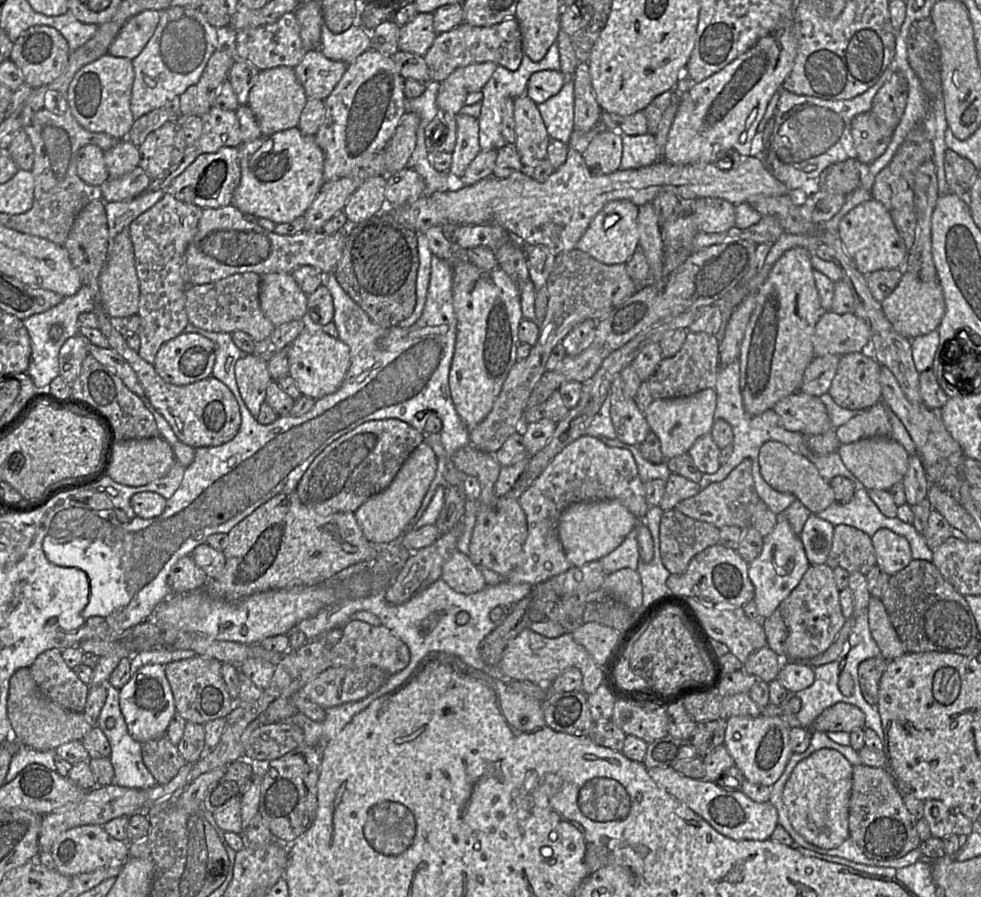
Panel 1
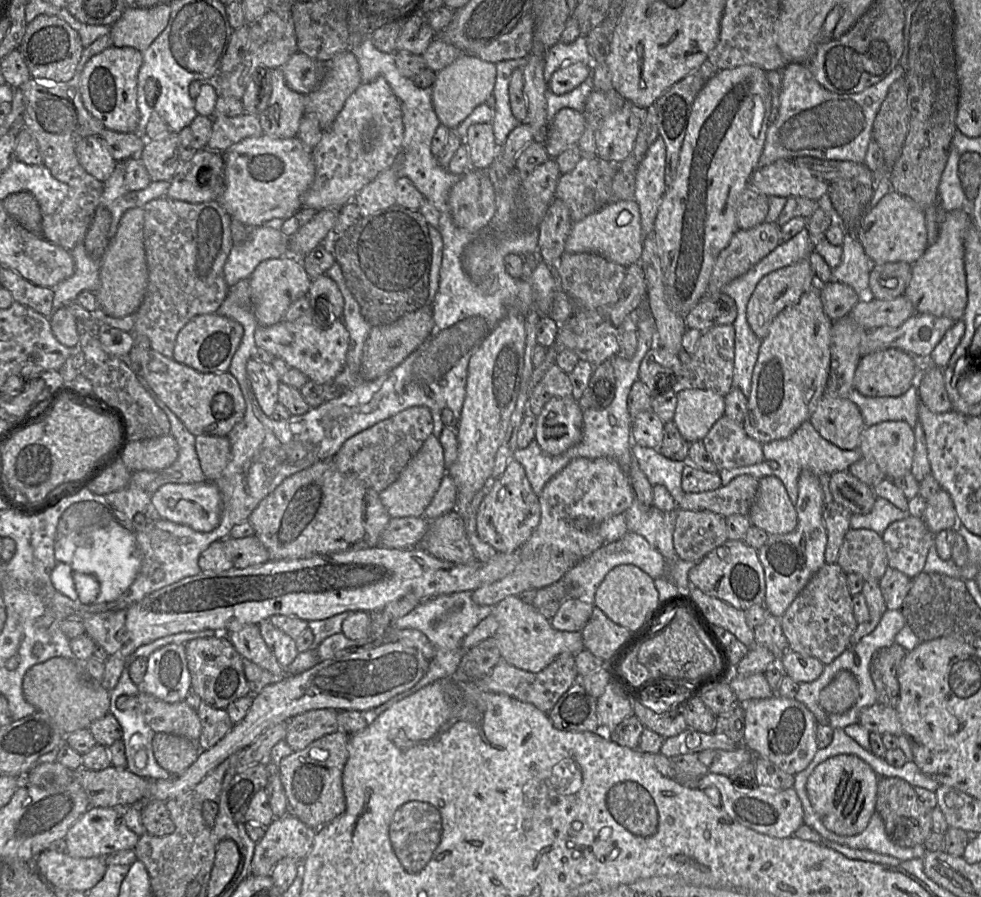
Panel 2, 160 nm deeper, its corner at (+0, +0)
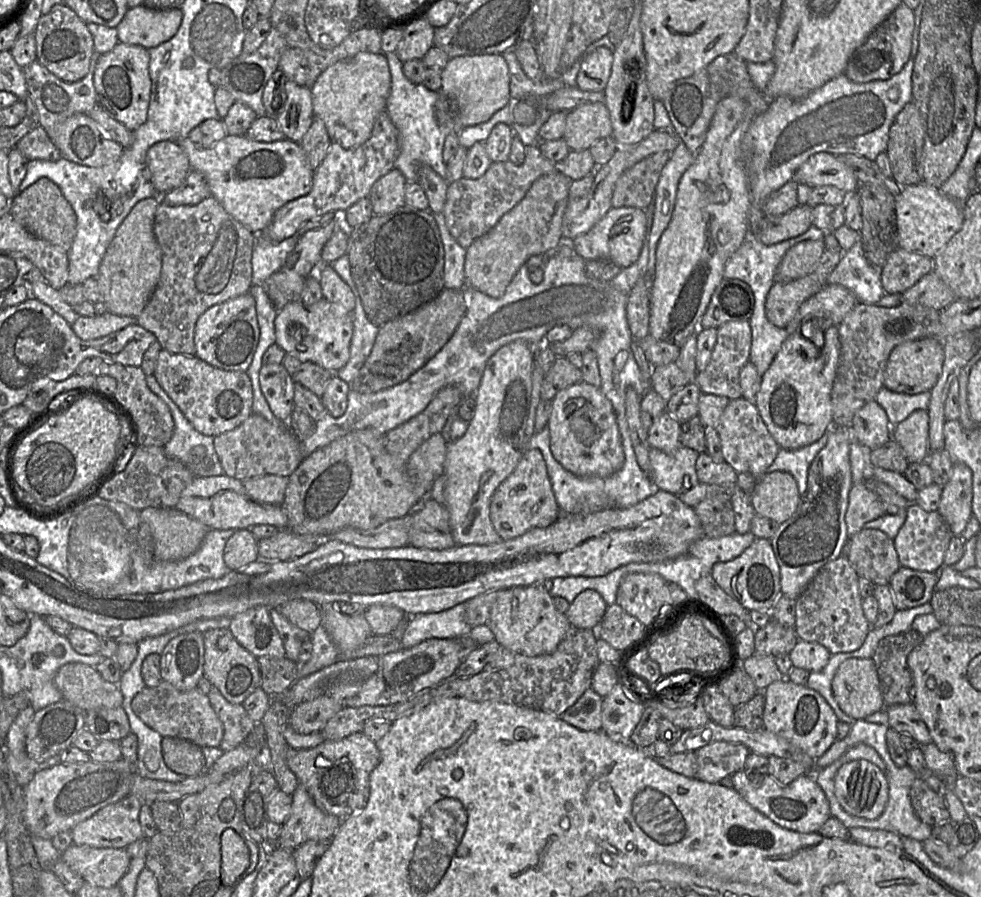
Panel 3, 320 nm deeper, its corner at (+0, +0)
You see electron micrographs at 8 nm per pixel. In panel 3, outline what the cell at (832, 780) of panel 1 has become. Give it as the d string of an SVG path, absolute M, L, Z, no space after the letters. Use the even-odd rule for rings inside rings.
M849 761L836 772L835 797L849 815L868 820L877 819L889 798L886 774L867 761Z

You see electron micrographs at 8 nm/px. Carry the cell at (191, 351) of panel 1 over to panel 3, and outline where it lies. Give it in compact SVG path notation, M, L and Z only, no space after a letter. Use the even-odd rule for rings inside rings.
M247 292L210 307L198 318L194 332L195 356L223 370L246 372L257 348L259 335L255 299Z

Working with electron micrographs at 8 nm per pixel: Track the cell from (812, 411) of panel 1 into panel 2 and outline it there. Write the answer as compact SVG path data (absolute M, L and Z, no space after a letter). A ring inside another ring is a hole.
M825 394L818 401L808 421L824 439L843 450L856 450L860 435L866 428L860 410L853 402Z

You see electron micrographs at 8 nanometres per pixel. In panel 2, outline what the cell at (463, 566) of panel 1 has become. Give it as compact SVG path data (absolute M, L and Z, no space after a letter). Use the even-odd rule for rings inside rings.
M455 510L427 523L427 532L419 547L438 559L456 564L468 564L476 560L464 522Z

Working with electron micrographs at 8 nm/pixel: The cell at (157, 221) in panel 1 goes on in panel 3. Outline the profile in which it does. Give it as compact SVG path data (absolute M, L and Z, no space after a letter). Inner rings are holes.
M212 196L204 199L196 205L171 206L161 201L155 213L153 231L162 251L161 275L149 301L141 314L137 317L136 323L153 333L162 349L176 354L195 355L194 332L198 318L210 307L245 294L250 290L252 286L251 258L257 235L227 213L222 205Z

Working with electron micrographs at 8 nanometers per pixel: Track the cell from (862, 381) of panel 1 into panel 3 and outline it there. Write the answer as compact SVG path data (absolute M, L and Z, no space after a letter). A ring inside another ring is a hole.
M935 337L909 341L895 347L889 355L883 376L883 388L902 394L930 392L943 368L943 341Z

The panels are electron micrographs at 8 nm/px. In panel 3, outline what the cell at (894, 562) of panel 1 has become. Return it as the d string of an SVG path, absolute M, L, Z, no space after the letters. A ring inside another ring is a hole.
M910 503L905 513L905 521L893 539L901 568L939 573L944 566L949 543L956 536L937 511L927 512L917 504Z

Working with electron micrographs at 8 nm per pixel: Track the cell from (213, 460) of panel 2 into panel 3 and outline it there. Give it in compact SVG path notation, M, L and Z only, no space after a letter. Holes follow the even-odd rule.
M251 413L233 430L215 436L213 444L223 474L241 481L267 474L288 477L304 459L300 440L286 424L273 424L255 413Z

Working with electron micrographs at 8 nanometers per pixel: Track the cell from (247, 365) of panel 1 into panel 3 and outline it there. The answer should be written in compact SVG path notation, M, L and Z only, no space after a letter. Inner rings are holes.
M263 364L259 371L261 391L273 413L288 422L294 406L295 382L282 364Z

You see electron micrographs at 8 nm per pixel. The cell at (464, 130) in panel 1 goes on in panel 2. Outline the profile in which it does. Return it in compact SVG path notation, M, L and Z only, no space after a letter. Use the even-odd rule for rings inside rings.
M473 124L467 130L465 143L469 149L472 168L484 170L491 167L499 157L491 124Z

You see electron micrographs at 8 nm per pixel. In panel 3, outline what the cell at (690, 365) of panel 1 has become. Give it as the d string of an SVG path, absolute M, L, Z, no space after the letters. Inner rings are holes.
M749 321L727 322L717 328L717 341L712 351L710 361L706 368L697 372L693 383L698 385L702 394L714 394L726 397L729 400L742 398L742 389L739 383L739 376L743 366L749 361L752 344L752 331Z

